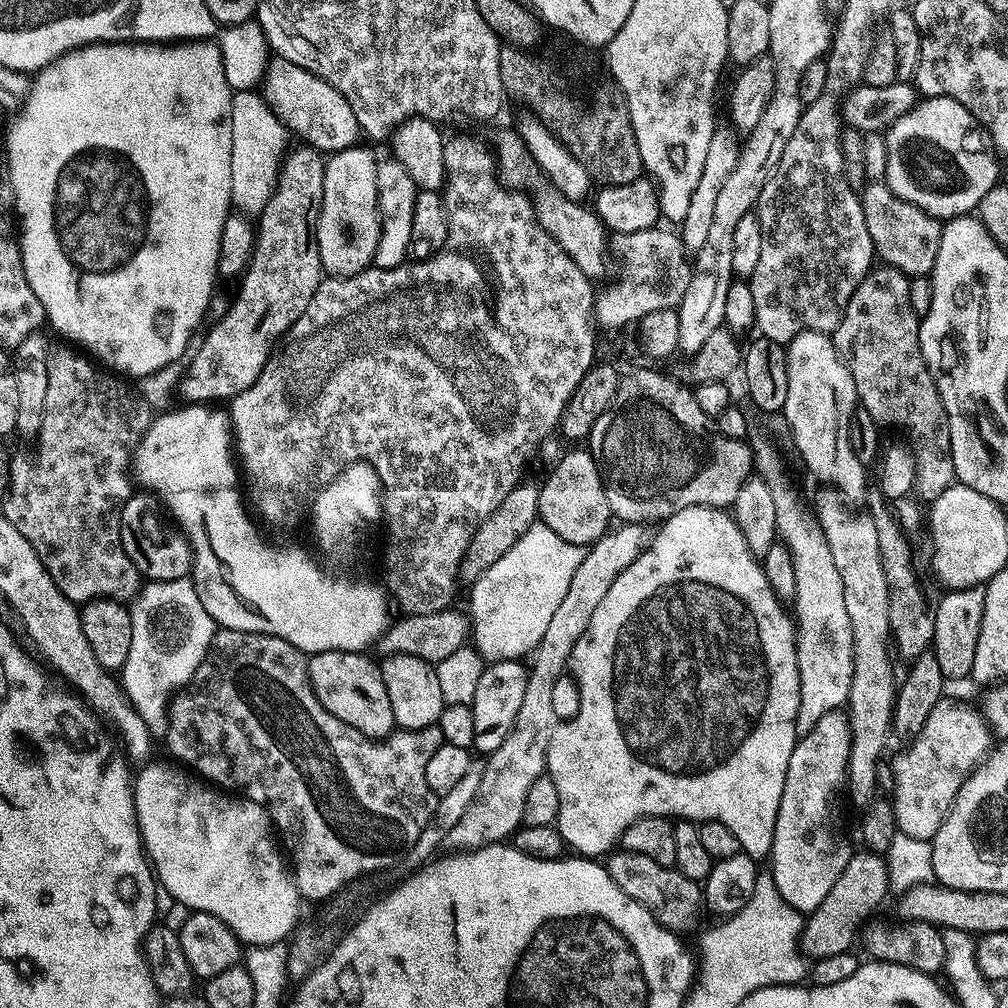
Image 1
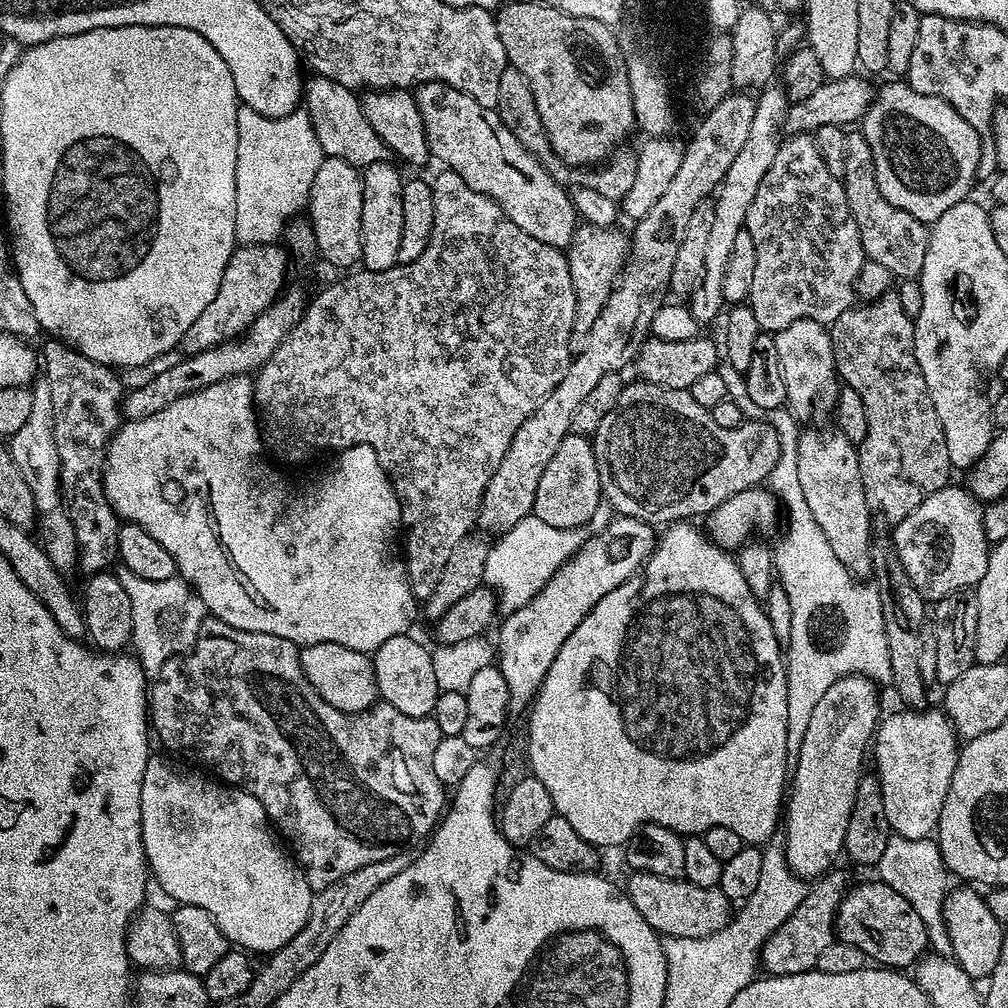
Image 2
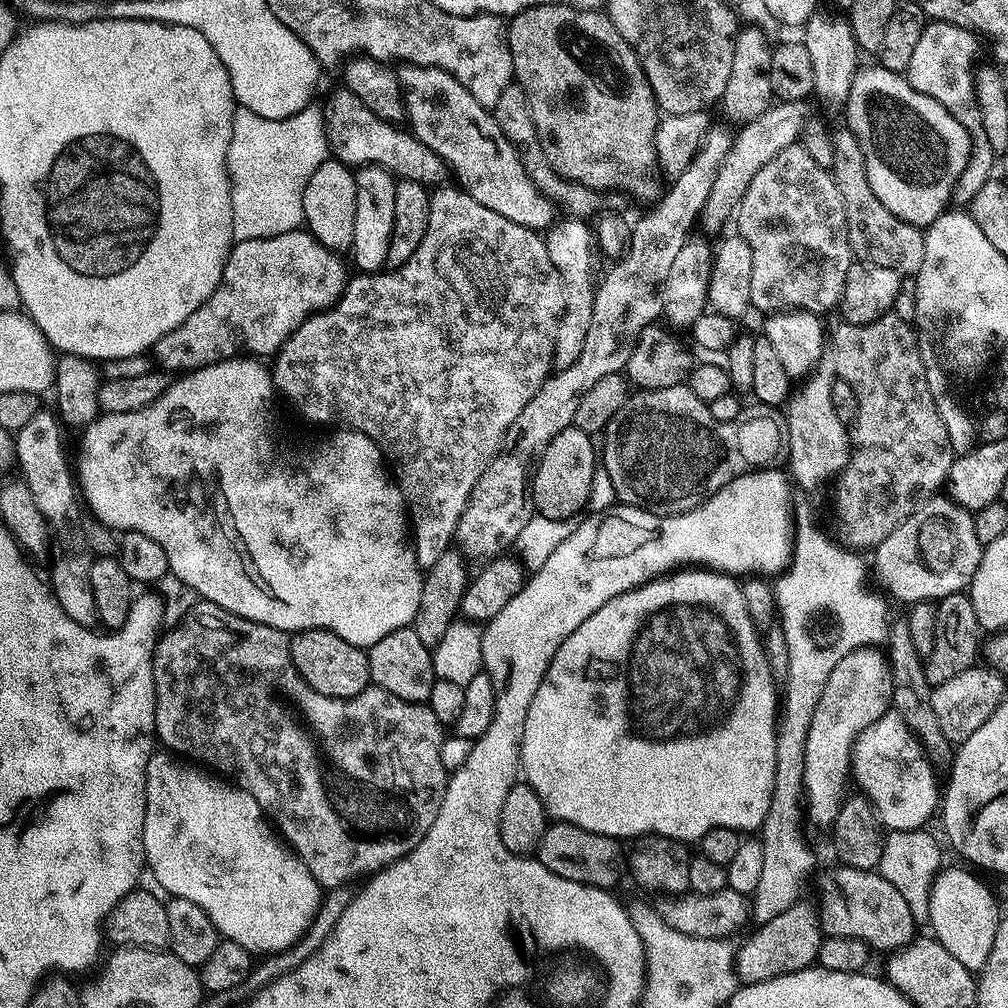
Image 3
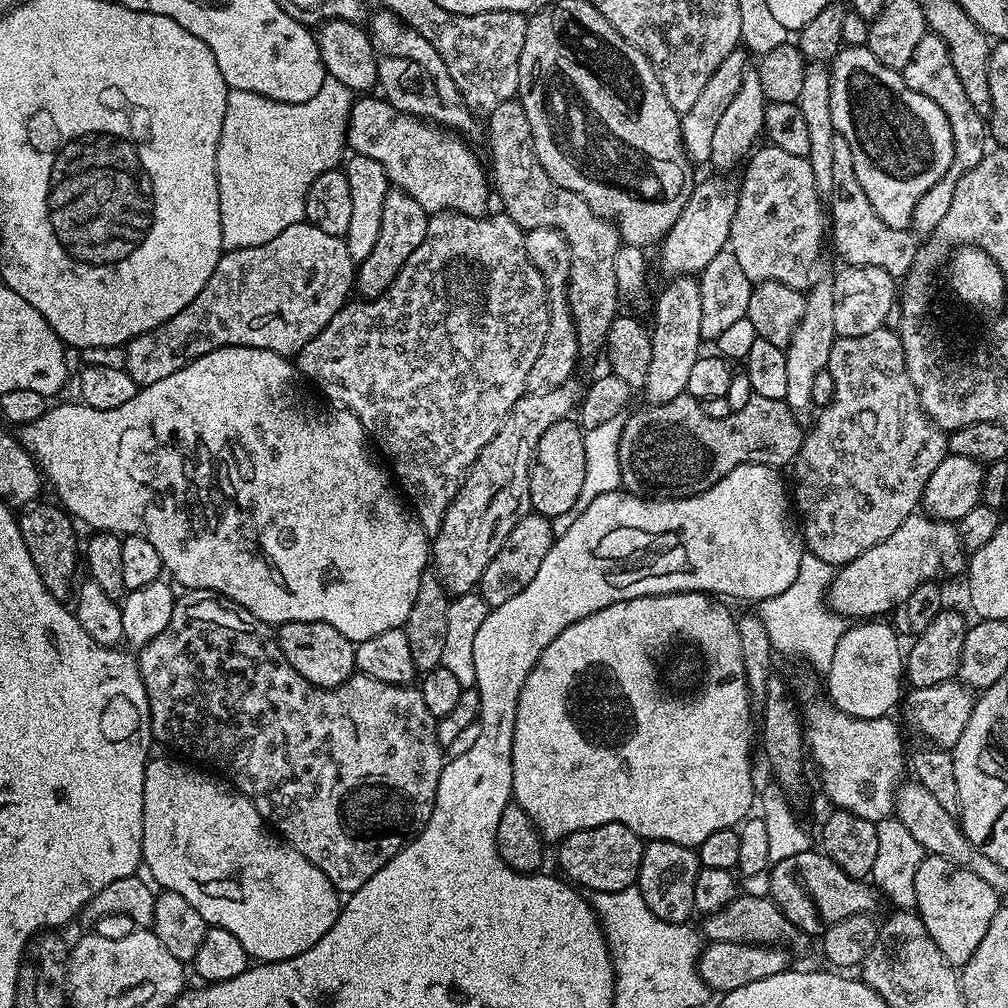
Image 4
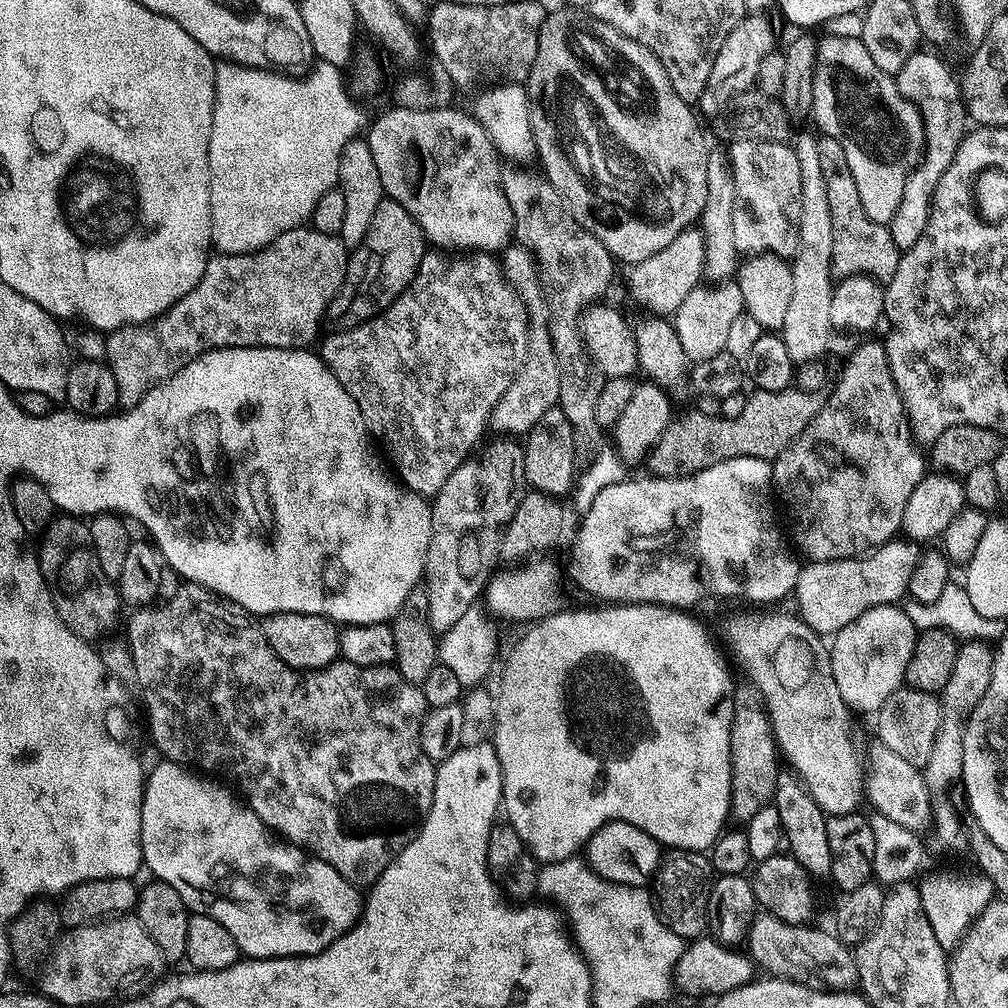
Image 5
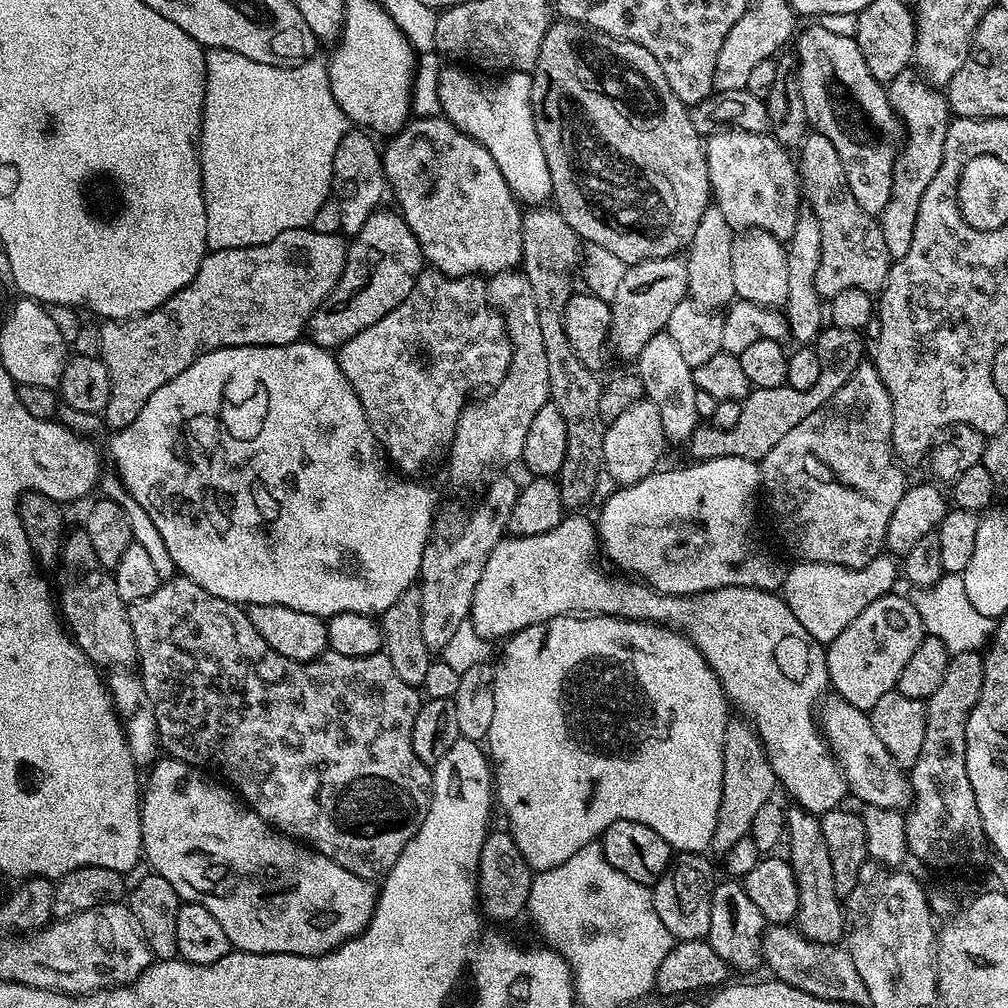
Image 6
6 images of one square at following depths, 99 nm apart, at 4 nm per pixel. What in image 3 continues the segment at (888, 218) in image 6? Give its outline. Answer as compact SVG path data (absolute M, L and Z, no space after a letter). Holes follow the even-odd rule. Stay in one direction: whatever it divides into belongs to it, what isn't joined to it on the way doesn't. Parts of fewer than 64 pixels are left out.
M932 20L925 23L914 49L914 55L910 57L910 66L906 73L908 84L914 86L918 94L926 94L942 106L946 106L946 110L950 110L950 114L954 114L954 118L962 122L962 126L972 139L972 153L966 162L966 170L962 170L950 199L956 206L971 205L978 190L993 175L994 153L990 142L986 142L986 134L982 131L982 114L978 110L972 82L974 75L972 62L976 56L976 40L978 41L977 33L967 32L965 28L959 28L949 20Z

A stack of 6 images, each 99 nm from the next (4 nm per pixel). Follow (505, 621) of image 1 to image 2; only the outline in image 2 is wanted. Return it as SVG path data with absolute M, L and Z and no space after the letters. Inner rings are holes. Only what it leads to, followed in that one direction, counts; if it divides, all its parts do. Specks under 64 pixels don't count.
M602 500L596 512L591 516L583 526L572 529L560 529L549 526L549 524L540 520L540 518L530 515L522 518L518 526L514 526L508 532L499 537L497 544L493 543L488 550L486 566L484 567L484 584L493 589L496 594L499 607L505 613L517 612L522 606L526 606L535 598L538 593L550 582L550 578L574 555L575 552L586 543L591 536L596 536L598 532L604 532L608 528L610 521L615 517L615 512L611 504Z

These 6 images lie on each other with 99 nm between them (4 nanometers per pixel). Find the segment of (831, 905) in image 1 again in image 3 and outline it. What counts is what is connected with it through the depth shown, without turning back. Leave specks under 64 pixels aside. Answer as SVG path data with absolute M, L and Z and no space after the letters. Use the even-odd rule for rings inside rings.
M797 902L782 914L763 921L760 929L734 952L734 971L741 985L766 982L786 974L800 972L817 963L820 954L820 919L815 907Z

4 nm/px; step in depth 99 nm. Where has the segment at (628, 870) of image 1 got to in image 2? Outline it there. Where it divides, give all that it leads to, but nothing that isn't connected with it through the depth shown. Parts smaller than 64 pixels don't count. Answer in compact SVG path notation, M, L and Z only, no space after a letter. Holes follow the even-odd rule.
M633 871L631 875L626 887L628 901L661 937L706 938L727 926L734 915L733 901L718 886L694 886L683 878L671 880L649 872Z

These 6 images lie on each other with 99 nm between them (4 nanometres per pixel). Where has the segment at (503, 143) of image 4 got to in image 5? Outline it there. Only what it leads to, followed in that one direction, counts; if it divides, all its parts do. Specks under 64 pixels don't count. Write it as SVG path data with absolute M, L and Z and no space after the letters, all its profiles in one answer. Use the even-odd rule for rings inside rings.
M501 167L500 185L506 194L506 202L510 202L510 210L514 214L512 227L515 239L534 253L540 269L544 297L550 310L548 329L552 334L554 354L558 358L558 366L560 367L559 408L565 412L570 420L570 425L573 426L574 446L577 453L592 454L602 444L600 441L602 430L594 418L594 402L598 402L598 393L601 392L606 377L588 354L588 347L584 344L582 317L589 308L605 299L604 295L607 294L608 287L612 284L612 275L615 274L616 268L618 269L618 264L608 253L606 246L602 246L602 242L598 242L595 234L572 217L572 209L565 204L563 196L548 181L548 177L539 171L536 172L531 172L528 168Z

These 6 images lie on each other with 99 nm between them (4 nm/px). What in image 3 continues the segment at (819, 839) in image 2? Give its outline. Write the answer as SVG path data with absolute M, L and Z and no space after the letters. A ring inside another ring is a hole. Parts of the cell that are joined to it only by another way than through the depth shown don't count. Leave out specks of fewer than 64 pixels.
M879 647L858 648L846 654L838 666L830 674L826 686L822 690L822 698L818 698L818 706L814 706L814 722L810 722L810 734L806 734L806 762L804 763L804 790L806 793L806 816L816 824L831 826L834 818L838 818L838 810L845 799L844 787L850 784L850 763L852 744L882 714L890 711L892 702L892 675L888 669L887 655Z

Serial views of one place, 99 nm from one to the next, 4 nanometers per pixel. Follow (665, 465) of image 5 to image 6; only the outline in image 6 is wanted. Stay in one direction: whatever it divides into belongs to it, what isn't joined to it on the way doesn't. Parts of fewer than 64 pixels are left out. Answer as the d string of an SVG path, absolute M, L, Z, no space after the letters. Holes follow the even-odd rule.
M828 326L821 331L814 341L814 347L822 370L815 386L810 390L794 390L783 388L753 388L740 406L740 417L734 426L729 428L713 428L697 426L694 434L687 440L686 448L693 461L713 460L714 458L746 458L757 462L763 460L770 450L774 450L774 442L783 438L802 418L810 418L814 410L818 410L829 398L858 370L865 359L864 344L866 340L859 331Z

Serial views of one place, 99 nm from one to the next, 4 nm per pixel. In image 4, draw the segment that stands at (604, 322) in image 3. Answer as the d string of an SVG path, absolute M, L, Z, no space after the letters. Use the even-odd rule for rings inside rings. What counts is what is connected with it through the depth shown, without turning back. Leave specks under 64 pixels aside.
M575 379L567 380L562 386L545 392L528 392L510 410L510 414L502 422L498 434L490 438L490 442L478 454L478 458L464 475L458 494L450 502L446 514L442 518L442 530L434 537L430 544L430 564L440 576L442 586L448 591L449 597L457 597L473 591L482 578L482 570L494 562L494 554L502 550L502 542L514 530L514 526L521 516L527 516L533 511L530 498L530 478L533 465L533 456L539 438L546 430L559 420L569 419L574 409L579 405L582 395L581 385L576 385Z

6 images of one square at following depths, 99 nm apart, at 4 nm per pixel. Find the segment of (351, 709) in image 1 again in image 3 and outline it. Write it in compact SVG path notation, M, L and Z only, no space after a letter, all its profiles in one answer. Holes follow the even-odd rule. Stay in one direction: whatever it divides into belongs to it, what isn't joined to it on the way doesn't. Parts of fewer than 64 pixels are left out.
M307 628L295 633L290 640L290 658L300 677L318 690L318 694L326 694L330 698L350 698L369 687L367 651L346 642L346 638L338 638L338 634L328 628Z

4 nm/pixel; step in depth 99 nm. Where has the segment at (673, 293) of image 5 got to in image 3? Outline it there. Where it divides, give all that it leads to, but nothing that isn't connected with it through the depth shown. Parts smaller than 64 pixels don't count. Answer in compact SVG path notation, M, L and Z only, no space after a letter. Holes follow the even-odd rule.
M782 100L773 103L771 108L758 114L758 118L743 125L733 135L730 150L726 158L722 158L718 172L714 174L714 184L710 186L710 194L706 198L704 209L700 211L699 227L704 227L708 232L716 232L727 224L729 227L730 221L735 217L736 210L742 202L742 194L746 194L746 186L750 186L754 174L758 174L758 170L762 170L762 166L766 166L766 162L774 158L774 154L793 147L799 141L804 123L810 119L808 106L802 100Z

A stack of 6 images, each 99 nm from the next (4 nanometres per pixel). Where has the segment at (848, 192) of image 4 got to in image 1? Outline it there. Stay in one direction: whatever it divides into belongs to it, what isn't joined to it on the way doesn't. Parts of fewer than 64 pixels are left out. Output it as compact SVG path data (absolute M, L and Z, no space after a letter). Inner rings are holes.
M865 132L864 133L864 157L866 158L866 177L869 181L865 183L859 193L862 214L866 222L866 230L870 230L870 242L872 251L877 257L880 256L885 265L889 268L896 268L899 272L904 272L910 278L915 276L928 276L932 271L934 262L938 258L938 246L942 242L942 224L936 217L928 212L923 212L918 206L898 198L889 190L884 181L886 174L886 142L884 132Z

